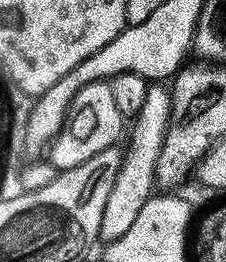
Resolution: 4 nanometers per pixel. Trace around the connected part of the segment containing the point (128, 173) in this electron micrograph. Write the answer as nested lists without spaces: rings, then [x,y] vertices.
[[[152,84],[145,95],[145,104],[133,119],[132,125],[135,126],[131,129],[131,142],[125,145],[121,171],[117,173],[117,183],[113,183],[113,191],[109,191],[109,199],[105,202],[105,215],[101,215],[99,228],[100,242],[108,243],[121,239],[125,231],[136,222],[137,215],[146,201],[153,196],[153,190],[156,188],[157,155],[161,155],[161,143],[165,143],[165,131],[169,122],[171,94],[162,84]]]

